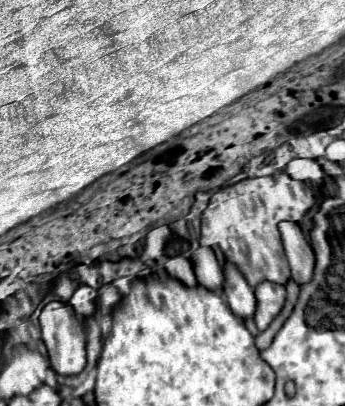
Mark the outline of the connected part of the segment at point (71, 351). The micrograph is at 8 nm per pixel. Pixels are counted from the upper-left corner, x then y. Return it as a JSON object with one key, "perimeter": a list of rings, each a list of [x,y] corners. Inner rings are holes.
{"perimeter":[[[50,302],[40,314],[42,340],[58,374],[74,376],[86,366],[86,336],[70,304]]]}

